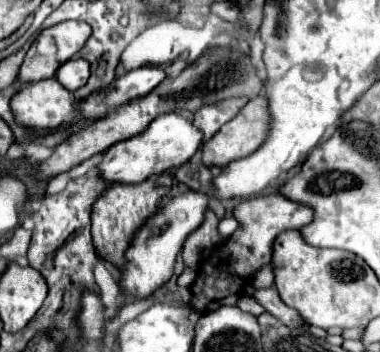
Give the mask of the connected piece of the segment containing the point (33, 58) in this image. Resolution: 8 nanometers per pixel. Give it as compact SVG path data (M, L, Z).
M64 21L40 31L18 71L18 81L32 83L52 79L58 67L76 57L76 53L84 47L90 31L90 25L82 21Z

